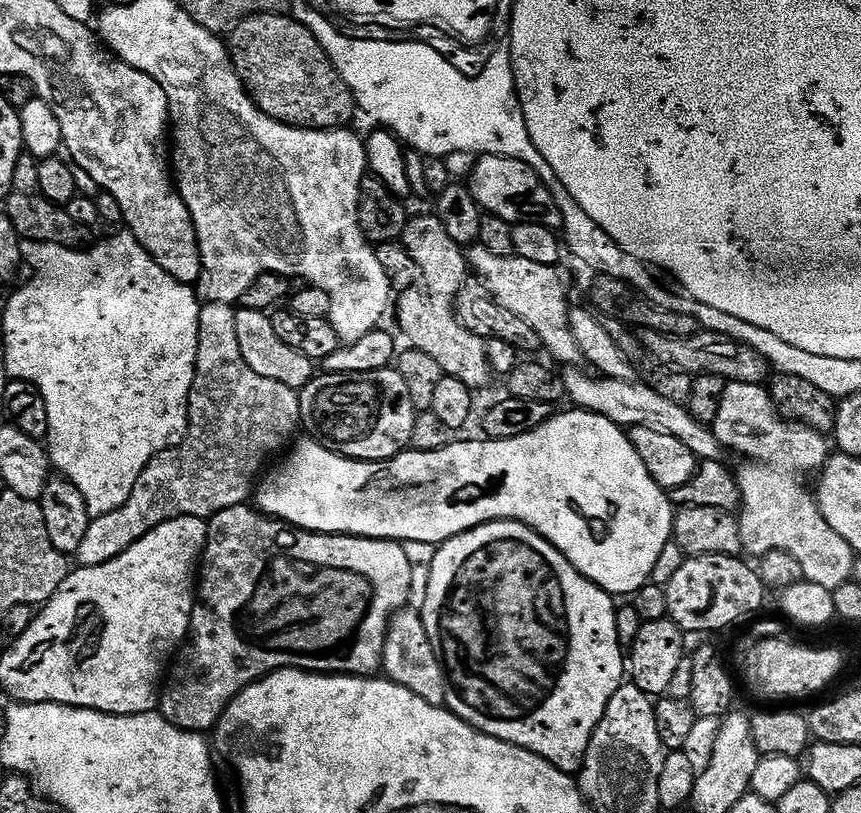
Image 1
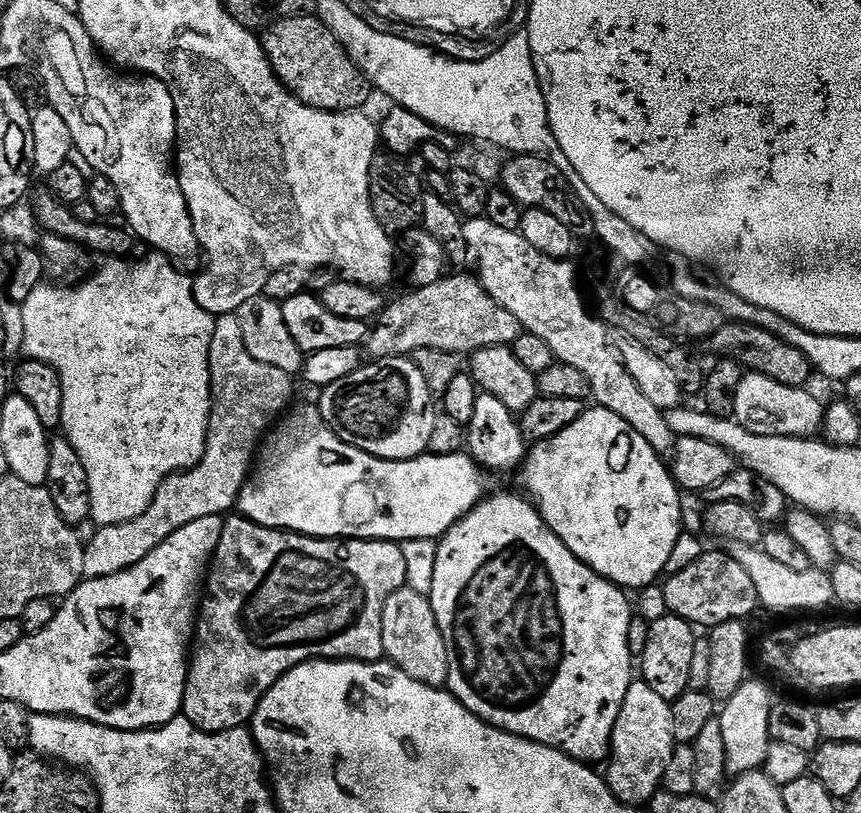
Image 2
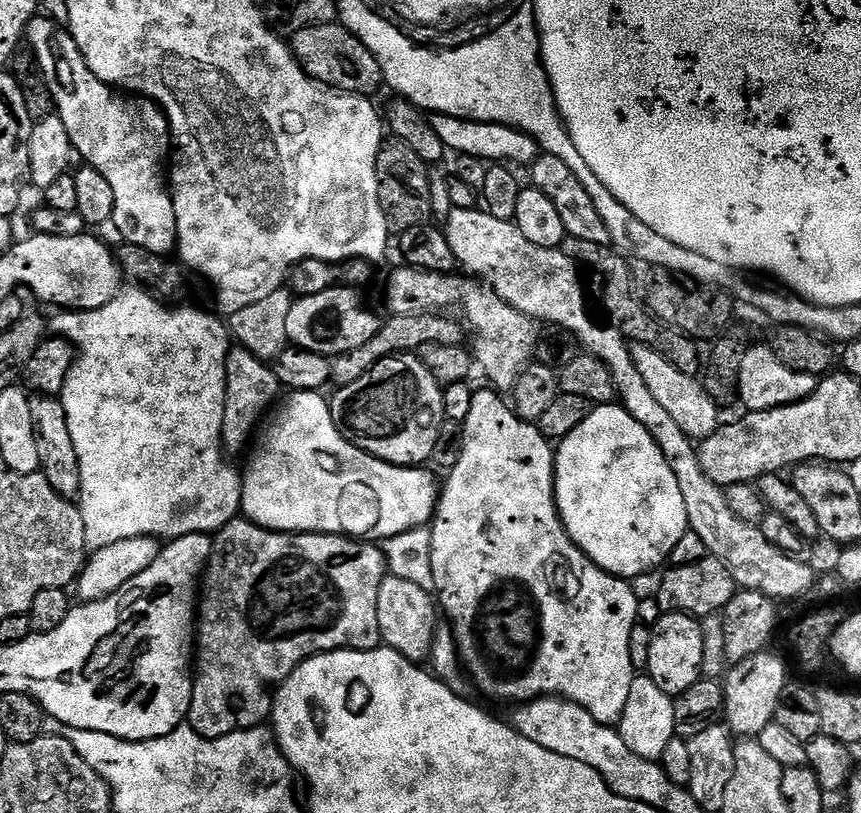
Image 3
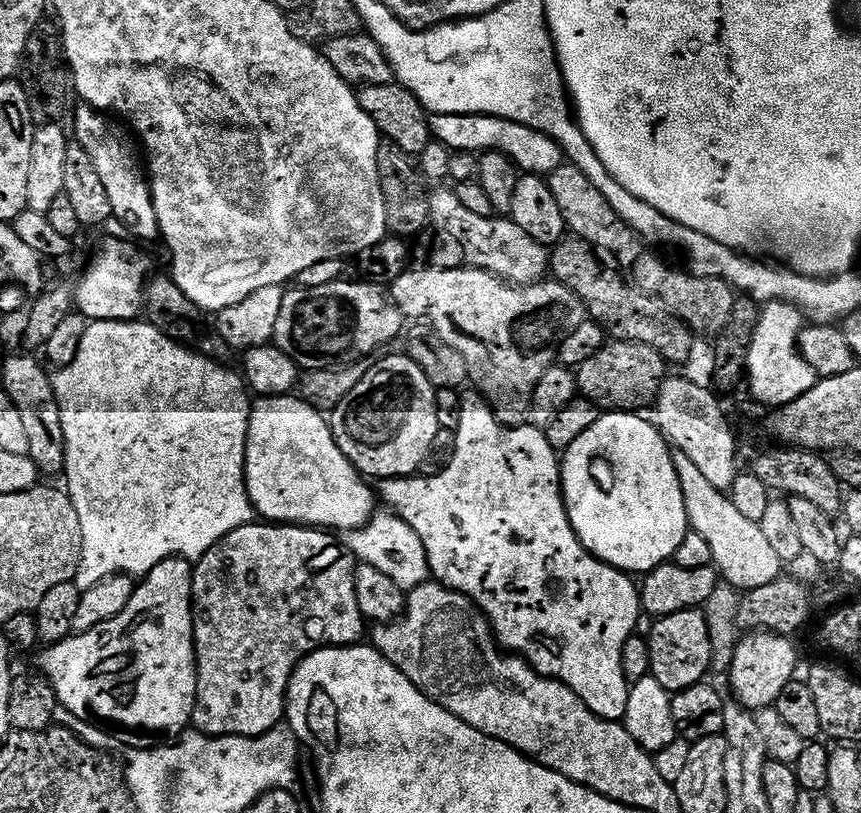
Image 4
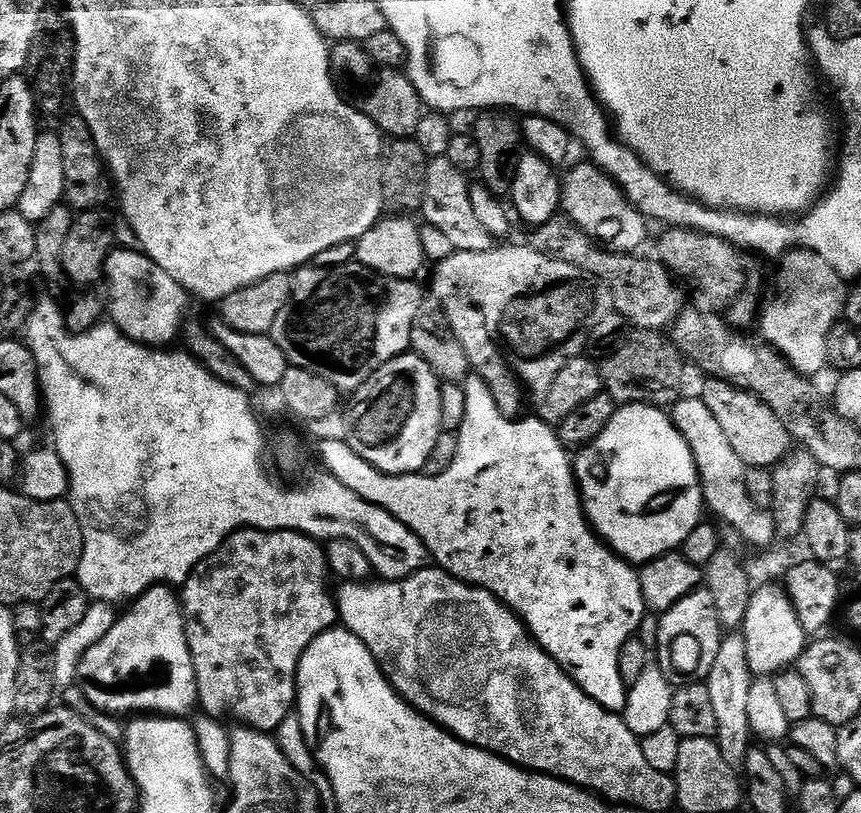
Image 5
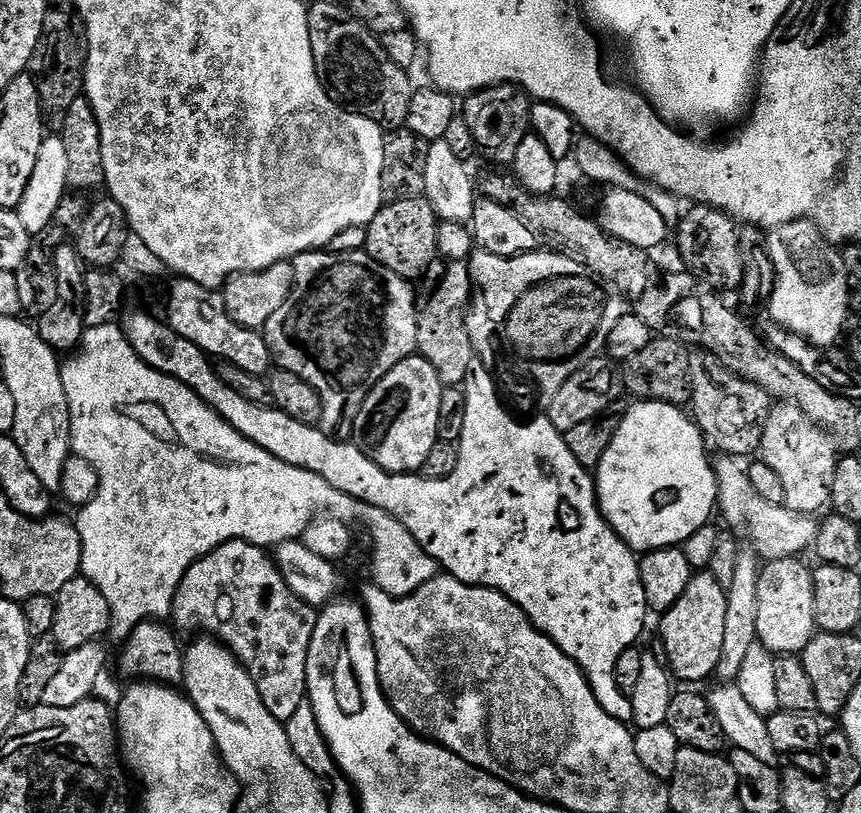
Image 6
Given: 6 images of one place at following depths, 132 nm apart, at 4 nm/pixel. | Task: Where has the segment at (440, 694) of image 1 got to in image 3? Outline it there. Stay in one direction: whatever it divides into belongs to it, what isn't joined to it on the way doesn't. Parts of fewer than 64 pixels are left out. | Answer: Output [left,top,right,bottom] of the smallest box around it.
[378,575,438,661]

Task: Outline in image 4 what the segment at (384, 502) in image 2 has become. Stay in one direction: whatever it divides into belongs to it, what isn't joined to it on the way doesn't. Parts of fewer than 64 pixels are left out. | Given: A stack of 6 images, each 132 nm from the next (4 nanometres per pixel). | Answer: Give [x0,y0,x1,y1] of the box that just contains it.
[244,395,378,534]

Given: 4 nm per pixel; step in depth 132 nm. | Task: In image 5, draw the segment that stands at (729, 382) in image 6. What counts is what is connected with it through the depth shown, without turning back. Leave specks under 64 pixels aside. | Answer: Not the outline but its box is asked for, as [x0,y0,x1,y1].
[702,378,794,469]

